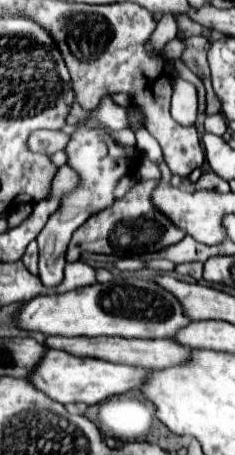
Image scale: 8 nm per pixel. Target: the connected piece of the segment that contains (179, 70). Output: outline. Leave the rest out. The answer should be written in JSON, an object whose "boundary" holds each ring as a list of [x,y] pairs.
{"boundary":[[[175,59],[171,65],[173,65],[173,75],[195,83],[195,87],[197,87],[197,91],[199,91],[199,111],[205,111],[205,88],[203,83],[201,83],[201,79],[195,77],[195,75],[191,73],[191,69],[189,69],[181,59]]]}

